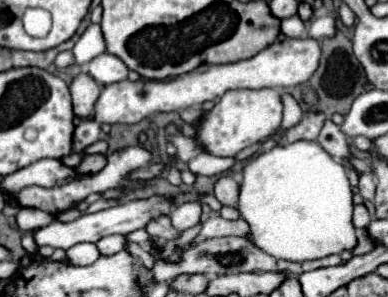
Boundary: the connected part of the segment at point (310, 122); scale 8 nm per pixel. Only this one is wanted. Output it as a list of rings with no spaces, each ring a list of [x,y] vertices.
[[[317,111],[305,113],[303,119],[295,127],[287,129],[287,133],[285,133],[287,141],[299,141],[299,139],[311,139],[313,141],[313,139],[317,139],[319,121],[321,121],[321,113],[317,113]]]

